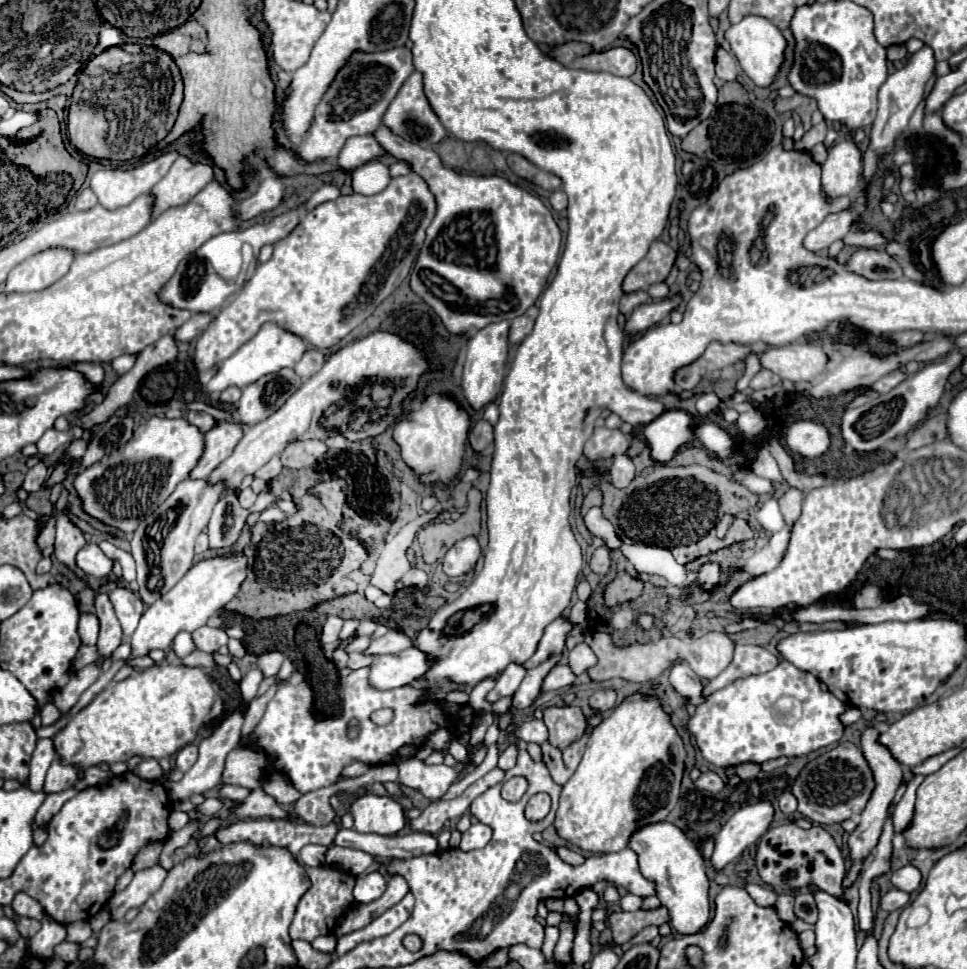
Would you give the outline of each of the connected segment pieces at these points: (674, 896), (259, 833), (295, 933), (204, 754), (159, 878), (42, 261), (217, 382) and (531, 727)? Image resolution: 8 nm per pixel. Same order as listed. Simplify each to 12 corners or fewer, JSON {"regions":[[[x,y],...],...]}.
{"regions":[[[670,824],[634,832],[630,848],[672,930],[710,922],[702,856]],[[276,818],[218,826],[220,844],[250,842],[298,856],[298,826]],[[304,866],[312,886],[298,902],[290,938],[332,934],[354,904],[354,876]],[[244,706],[234,710],[198,744],[200,756],[172,800],[216,788],[224,760],[240,742]],[[156,862],[134,874],[130,886],[108,904],[114,920],[140,908],[164,882]],[[50,248],[18,264],[4,292],[40,292],[60,280],[74,260]],[[268,322],[208,380],[208,394],[294,368],[306,344]],[[528,720],[514,730],[524,742],[542,744],[548,728],[542,720]]]}

